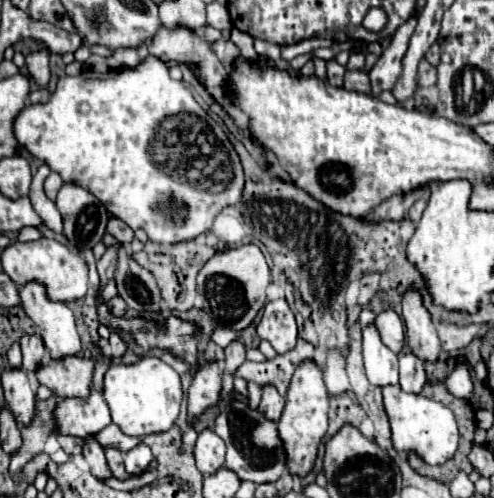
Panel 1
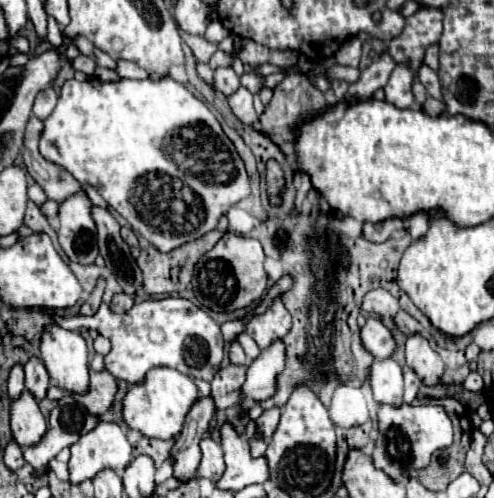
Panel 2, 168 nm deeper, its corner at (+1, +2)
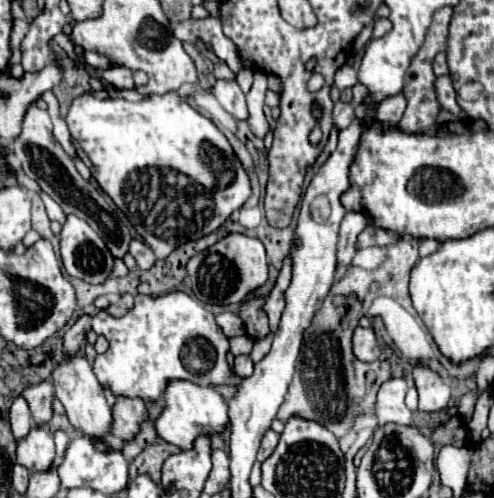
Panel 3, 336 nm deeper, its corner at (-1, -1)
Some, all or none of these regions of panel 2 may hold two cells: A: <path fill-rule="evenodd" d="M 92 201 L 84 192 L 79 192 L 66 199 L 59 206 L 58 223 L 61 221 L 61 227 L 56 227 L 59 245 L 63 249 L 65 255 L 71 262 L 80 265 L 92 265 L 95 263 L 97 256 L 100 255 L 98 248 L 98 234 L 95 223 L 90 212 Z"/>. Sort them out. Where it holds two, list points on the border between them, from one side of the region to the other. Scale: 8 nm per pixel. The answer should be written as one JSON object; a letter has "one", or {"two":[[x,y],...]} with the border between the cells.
{"A":"one"}

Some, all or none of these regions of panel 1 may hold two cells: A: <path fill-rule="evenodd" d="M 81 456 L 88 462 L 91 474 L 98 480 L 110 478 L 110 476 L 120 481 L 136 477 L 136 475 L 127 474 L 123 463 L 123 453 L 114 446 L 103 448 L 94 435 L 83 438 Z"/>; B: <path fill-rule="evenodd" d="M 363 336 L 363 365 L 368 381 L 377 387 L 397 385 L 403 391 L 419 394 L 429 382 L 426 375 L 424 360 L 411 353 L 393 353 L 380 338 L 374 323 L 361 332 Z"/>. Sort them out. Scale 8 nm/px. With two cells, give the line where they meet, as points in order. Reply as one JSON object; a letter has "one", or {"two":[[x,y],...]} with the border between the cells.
{"A":{"two":[[104,448],[106,464],[111,475]]},"B":{"two":[[399,354],[397,356],[399,383]]}}

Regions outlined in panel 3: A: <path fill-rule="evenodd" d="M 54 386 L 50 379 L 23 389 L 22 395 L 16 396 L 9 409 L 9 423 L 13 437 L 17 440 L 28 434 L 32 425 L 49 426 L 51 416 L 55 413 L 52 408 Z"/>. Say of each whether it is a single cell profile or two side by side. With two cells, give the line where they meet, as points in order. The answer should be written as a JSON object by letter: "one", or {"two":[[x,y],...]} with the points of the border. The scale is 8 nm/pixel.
{"A":{"two":[[22,394],[22,397],[28,404],[34,424]]}}

